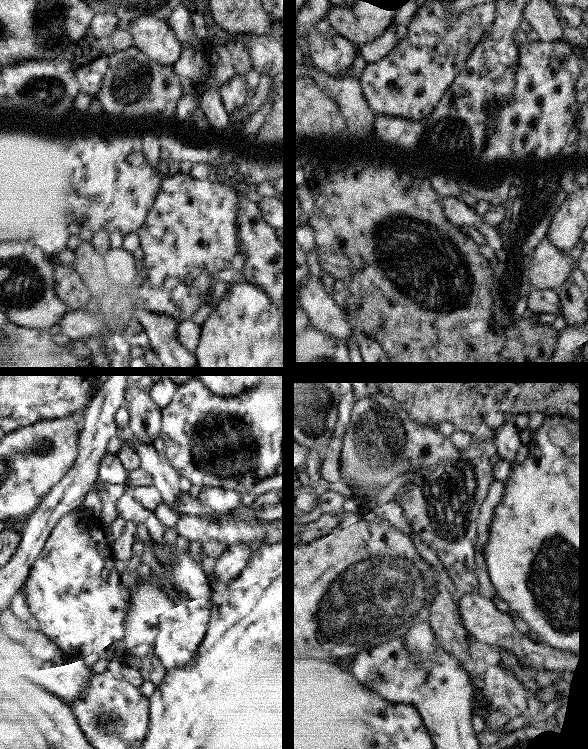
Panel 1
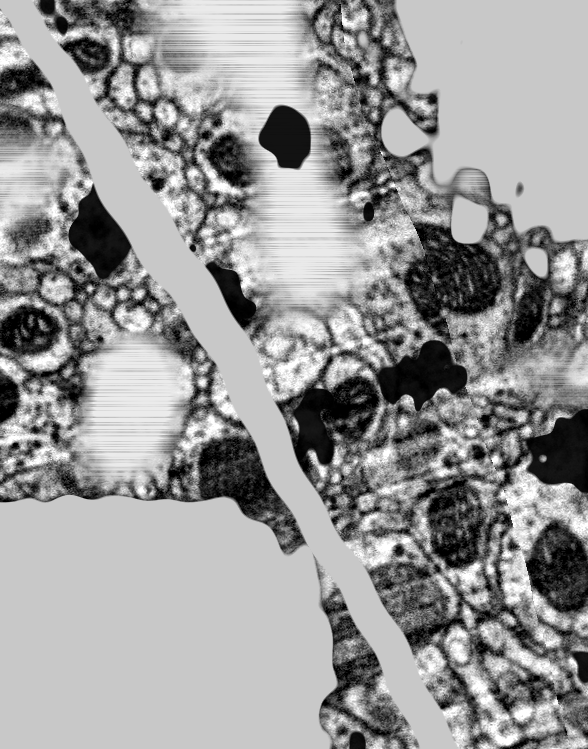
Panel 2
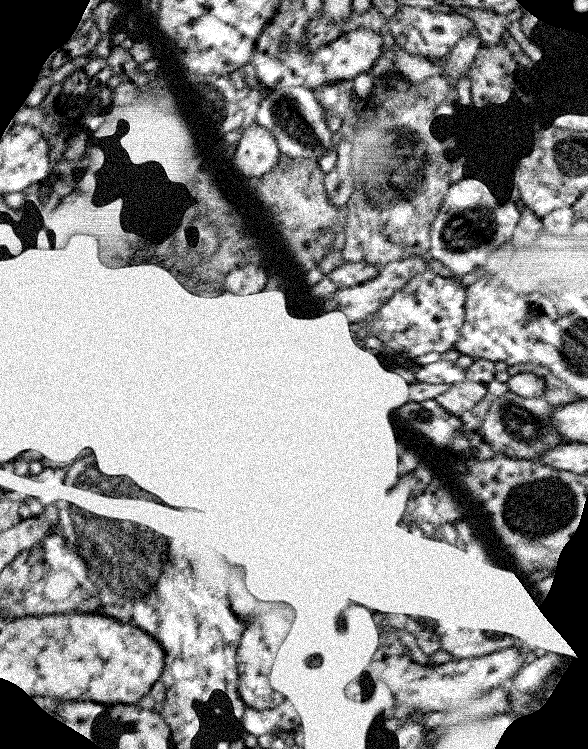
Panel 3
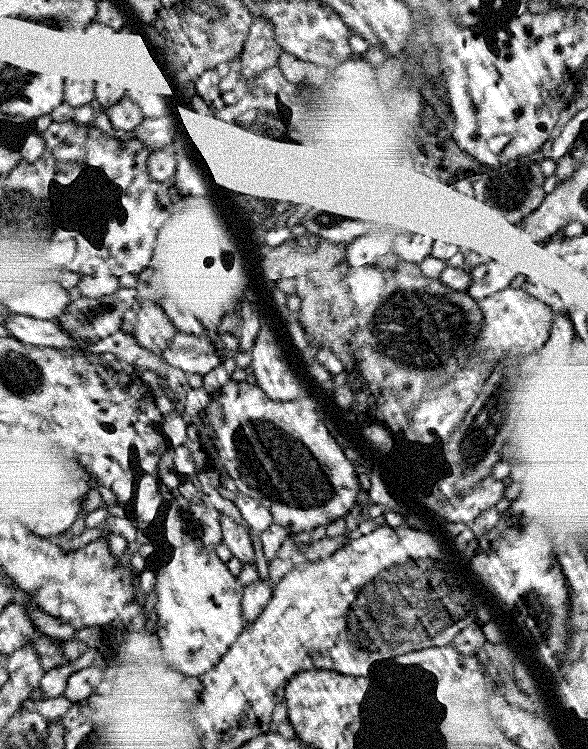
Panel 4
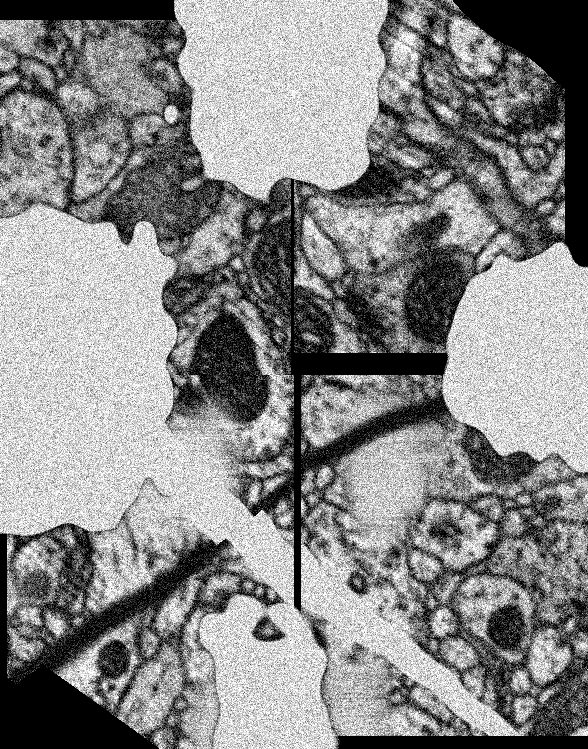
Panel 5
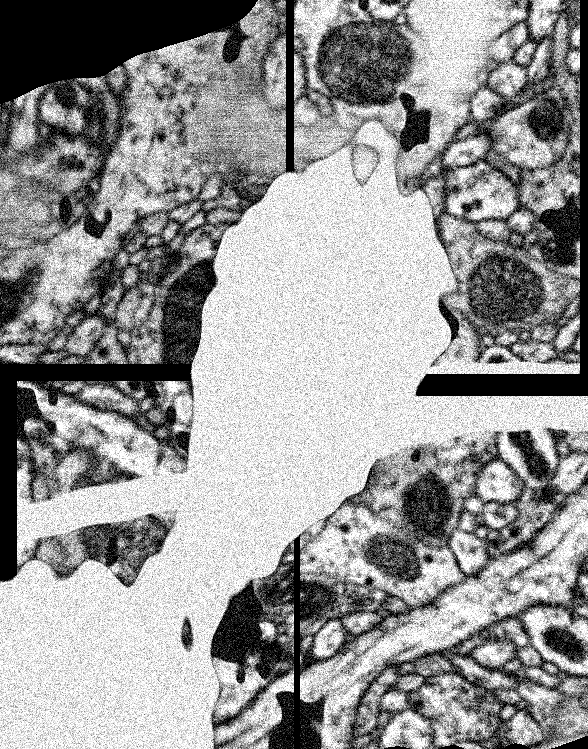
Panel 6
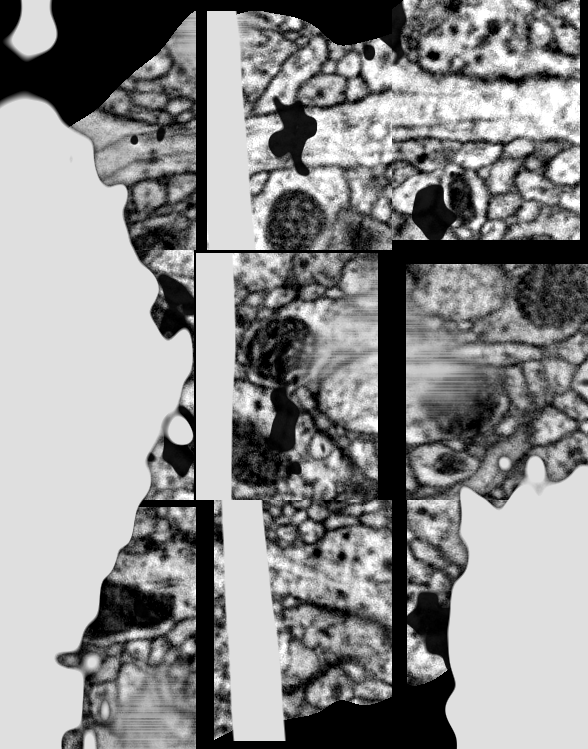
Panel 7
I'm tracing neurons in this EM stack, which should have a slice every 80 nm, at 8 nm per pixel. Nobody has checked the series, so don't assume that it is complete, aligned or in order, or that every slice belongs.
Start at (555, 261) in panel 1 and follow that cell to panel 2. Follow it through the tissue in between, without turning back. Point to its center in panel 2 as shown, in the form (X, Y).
(562, 274)

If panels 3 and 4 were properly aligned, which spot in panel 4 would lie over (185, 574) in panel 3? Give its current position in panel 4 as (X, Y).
(322, 607)

